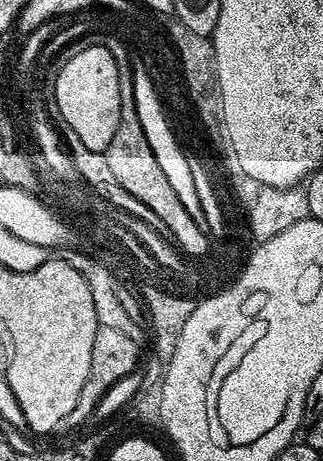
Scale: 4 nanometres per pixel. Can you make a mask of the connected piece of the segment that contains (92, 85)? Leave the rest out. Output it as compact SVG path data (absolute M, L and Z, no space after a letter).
M109 47L78 48L59 67L56 79L56 105L60 105L60 113L68 125L72 125L72 133L84 141L84 145L93 151L105 153L116 133L116 125L120 125L120 77L116 69L116 55Z

